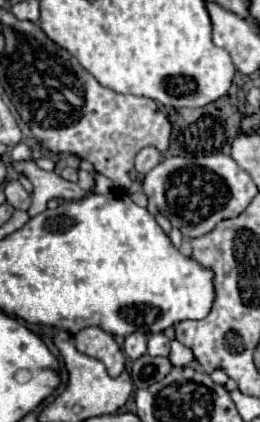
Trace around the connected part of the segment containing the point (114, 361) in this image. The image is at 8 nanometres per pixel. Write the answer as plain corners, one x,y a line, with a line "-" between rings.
84,328
74,336
74,340
80,352
102,360
110,376
118,376
124,372
126,360
112,334
106,334
102,328

